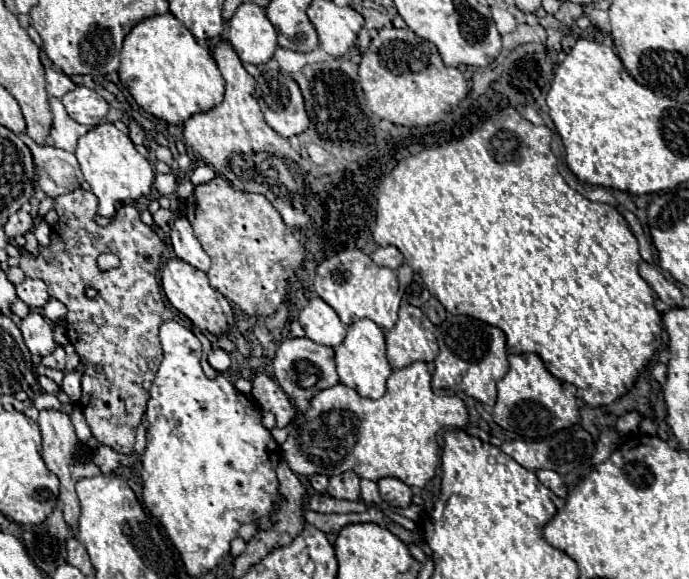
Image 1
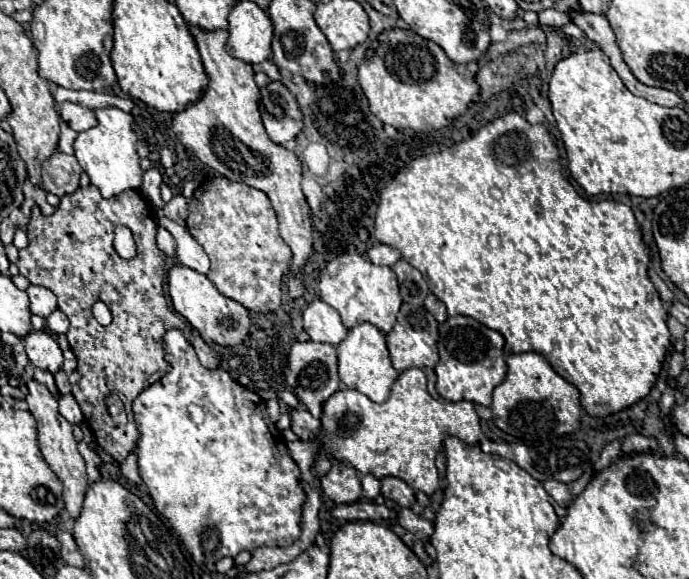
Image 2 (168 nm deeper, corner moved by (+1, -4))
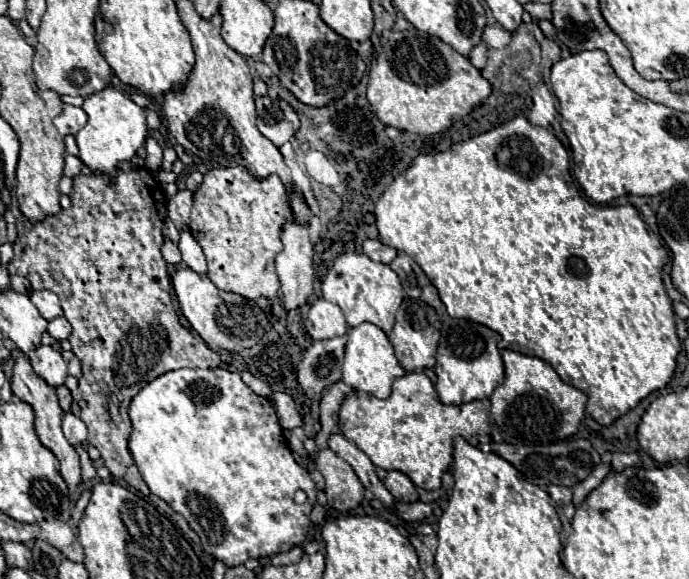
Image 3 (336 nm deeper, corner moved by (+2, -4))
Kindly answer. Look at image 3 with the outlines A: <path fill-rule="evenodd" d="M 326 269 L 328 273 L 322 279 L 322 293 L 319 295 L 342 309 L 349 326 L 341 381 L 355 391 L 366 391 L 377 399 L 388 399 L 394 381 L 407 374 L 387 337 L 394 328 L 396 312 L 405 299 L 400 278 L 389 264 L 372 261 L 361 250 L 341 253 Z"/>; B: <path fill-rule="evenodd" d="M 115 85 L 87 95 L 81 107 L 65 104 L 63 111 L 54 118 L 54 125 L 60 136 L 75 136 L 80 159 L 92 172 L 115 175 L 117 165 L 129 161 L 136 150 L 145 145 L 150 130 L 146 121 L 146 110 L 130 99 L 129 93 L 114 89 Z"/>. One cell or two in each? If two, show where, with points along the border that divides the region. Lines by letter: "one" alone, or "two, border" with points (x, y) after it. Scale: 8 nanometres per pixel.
A: two, border (349, 328), (366, 321), (375, 324), (386, 334)
B: two, border (83, 108), (87, 119), (75, 136)

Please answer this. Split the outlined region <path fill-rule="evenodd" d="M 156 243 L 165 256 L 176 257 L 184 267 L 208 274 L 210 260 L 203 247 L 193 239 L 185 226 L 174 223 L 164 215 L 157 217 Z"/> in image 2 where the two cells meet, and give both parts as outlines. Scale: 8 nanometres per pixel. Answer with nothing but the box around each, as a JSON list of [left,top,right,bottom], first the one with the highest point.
[[157,215,210,274],[156,226,176,257]]

